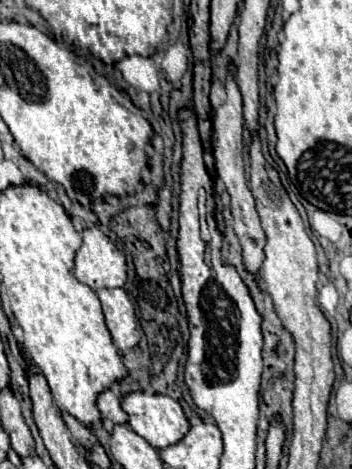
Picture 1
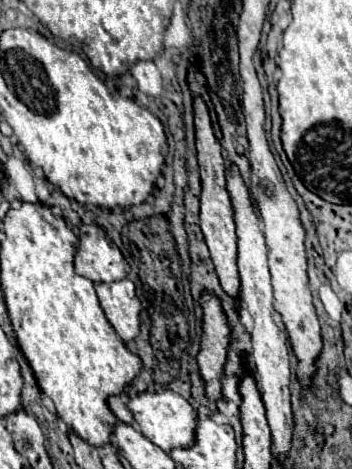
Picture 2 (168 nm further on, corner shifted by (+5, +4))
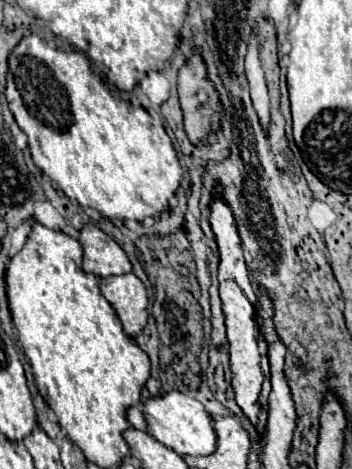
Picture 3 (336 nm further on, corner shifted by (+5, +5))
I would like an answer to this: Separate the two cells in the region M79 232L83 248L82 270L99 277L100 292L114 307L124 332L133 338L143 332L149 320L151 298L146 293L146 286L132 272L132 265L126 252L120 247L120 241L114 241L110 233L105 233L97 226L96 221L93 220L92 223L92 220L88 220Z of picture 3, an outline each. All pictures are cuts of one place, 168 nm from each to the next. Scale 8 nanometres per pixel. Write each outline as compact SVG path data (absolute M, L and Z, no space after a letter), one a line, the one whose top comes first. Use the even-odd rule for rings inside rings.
M88 220L79 229L79 241L83 248L82 270L99 278L120 276L132 272L132 265L126 252L120 247L120 241L114 241L110 233L105 233L100 229L96 221Z
M130 272L99 278L99 288L118 314L124 332L131 338L143 332L149 320L151 303L144 283Z

